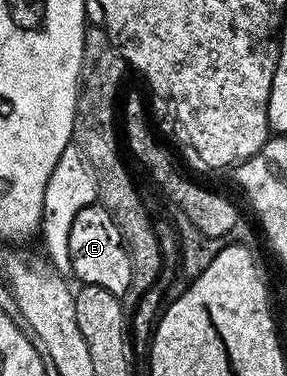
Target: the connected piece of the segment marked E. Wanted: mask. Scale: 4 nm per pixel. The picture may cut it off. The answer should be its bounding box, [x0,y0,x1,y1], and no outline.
[70,202,130,298]

